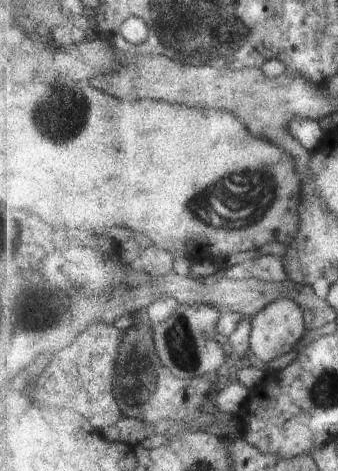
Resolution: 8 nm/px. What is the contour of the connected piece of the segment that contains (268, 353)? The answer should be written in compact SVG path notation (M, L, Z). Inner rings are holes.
M294 299L276 301L255 315L252 320L254 324L251 335L252 350L270 368L273 367L276 359L295 349L306 333L304 308Z

